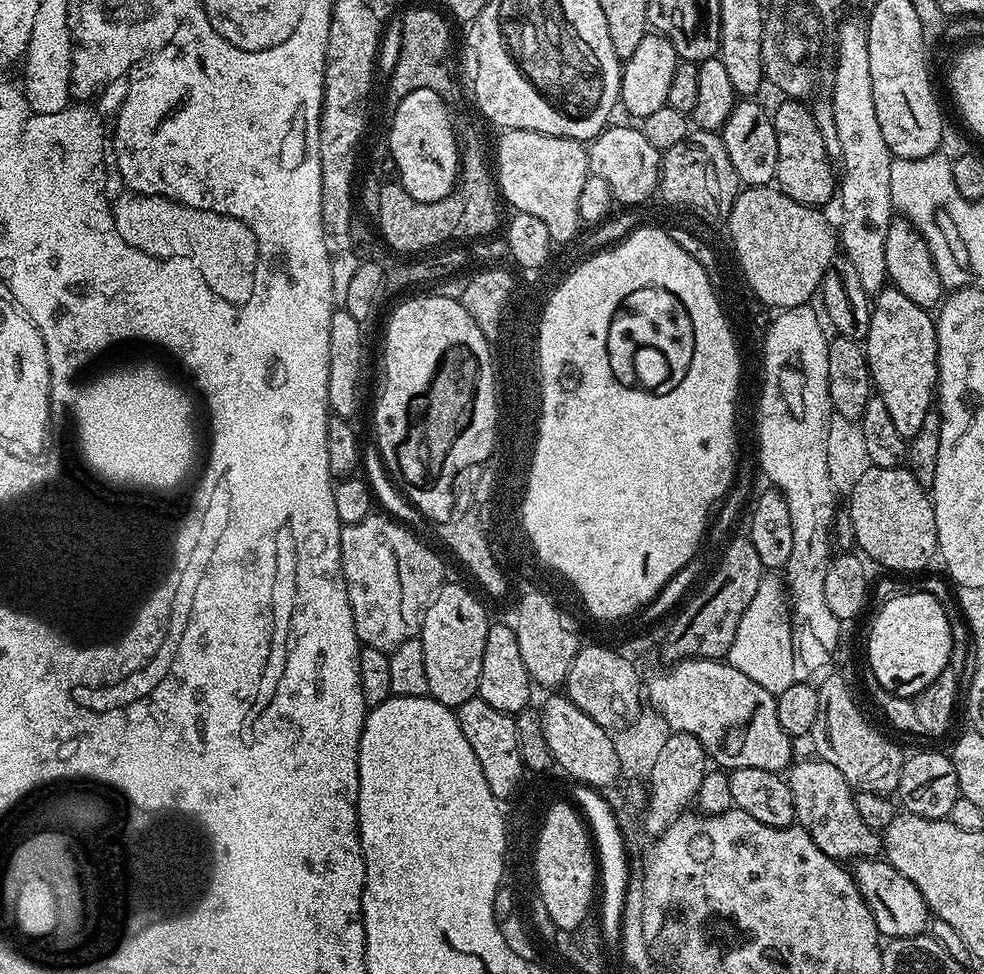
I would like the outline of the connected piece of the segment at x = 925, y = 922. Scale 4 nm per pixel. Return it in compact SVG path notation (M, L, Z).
M861 858L855 861L854 875L856 888L866 906L870 906L870 914L874 914L874 922L881 937L919 936L929 931L928 904L922 898L918 886L914 886L910 878L898 874L898 870L894 870L894 866L887 859Z

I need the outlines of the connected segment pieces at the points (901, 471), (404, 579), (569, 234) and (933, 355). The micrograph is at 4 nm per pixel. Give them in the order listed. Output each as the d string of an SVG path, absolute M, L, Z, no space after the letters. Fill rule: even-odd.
M871 466L848 493L848 520L859 551L869 561L872 559L892 572L920 572L932 559L937 559L938 534L932 517L932 498L929 489L922 487L907 467Z
M384 514L341 527L342 574L354 614L354 630L363 647L389 653L402 642L417 639L424 625L424 611L445 583L443 562L412 532Z
M509 128L499 133L500 141L497 142L496 148L494 144L494 175L498 181L501 197L505 201L508 200L513 204L516 212L525 212L526 214L534 214L534 218L540 219L545 225L546 230L550 230L550 238L553 245L560 246L567 240L572 240L576 236L576 231L582 228L580 215L578 214L578 198L582 195L582 186L586 182L586 178L590 175L588 170L588 150L587 147L579 140L571 140L570 138L562 138L561 136L547 136L541 132L531 132L530 130L518 130L517 128Z
M885 286L871 301L872 313L868 334L863 341L864 352L868 355L868 365L872 375L875 391L886 402L886 410L890 410L890 418L894 426L898 426L898 434L911 438L918 434L922 422L926 422L926 414L933 411L934 397L938 392L938 342L936 341L936 321L929 309L918 306L902 294L902 290Z

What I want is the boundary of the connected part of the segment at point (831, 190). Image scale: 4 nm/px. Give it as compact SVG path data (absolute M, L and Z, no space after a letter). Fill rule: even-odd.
M791 98L781 99L776 112L771 113L774 134L778 138L778 166L775 183L780 191L785 192L794 202L825 206L833 203L838 192L838 176L832 168L834 161L830 159L823 145L823 138L812 117L811 107L807 103Z

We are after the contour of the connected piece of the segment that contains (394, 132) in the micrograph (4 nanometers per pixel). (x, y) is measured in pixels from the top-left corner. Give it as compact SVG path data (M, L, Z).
M414 90L406 94L398 104L398 108L390 113L392 125L386 130L390 140L390 153L396 163L398 174L404 178L401 185L410 194L410 198L418 198L418 202L438 202L452 192L460 170L460 150L453 117L448 117L448 107L443 98L434 90Z

